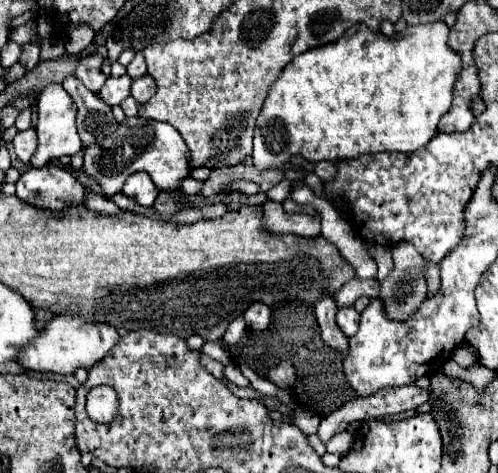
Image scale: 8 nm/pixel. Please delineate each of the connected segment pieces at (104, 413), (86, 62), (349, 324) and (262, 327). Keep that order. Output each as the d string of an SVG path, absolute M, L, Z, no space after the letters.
M106 385L92 389L86 409L94 421L112 421L112 417L116 415L116 393L112 393L112 389L108 389Z
M92 53L90 57L82 57L82 61L78 63L76 71L74 71L74 77L78 77L92 93L98 93L100 91L100 85L106 81L106 75L102 73L102 57L98 53Z
M344 307L336 313L336 323L342 329L342 333L346 337L352 337L358 331L358 323L360 323L360 315L354 307Z
M254 303L244 311L244 321L250 331L262 333L268 329L270 323L270 307L264 303Z

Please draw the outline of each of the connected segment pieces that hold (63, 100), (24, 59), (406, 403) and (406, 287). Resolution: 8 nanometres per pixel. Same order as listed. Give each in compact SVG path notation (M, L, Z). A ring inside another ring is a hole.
M48 85L48 89L44 89L44 93L40 93L38 101L38 123L36 123L36 133L38 133L38 147L32 155L32 165L42 167L48 164L52 159L58 159L62 155L74 155L82 149L82 141L78 137L76 131L76 103L72 101L72 97L64 91L62 85Z
M26 43L26 45L22 45L22 55L20 55L18 63L20 63L26 71L30 71L38 61L40 61L40 47L38 47L36 43Z
M416 385L386 387L372 395L356 397L354 401L348 401L342 407L334 409L330 415L322 419L318 435L326 443L330 437L344 431L348 423L364 421L370 417L378 419L384 415L394 415L400 411L416 409L424 403L428 403L428 389L416 389Z
M406 243L394 245L394 269L386 279L378 281L380 283L378 299L382 301L384 313L388 319L406 321L408 317L416 313L420 303L428 297L428 285L426 285L426 275L424 275L424 269L428 267L428 263L430 261L426 261L412 245L406 245Z

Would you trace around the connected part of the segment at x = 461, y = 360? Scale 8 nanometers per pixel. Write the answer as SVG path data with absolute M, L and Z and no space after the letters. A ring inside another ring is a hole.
M460 345L454 353L452 353L452 359L460 365L460 367L470 367L477 362L477 353L475 349L472 349L472 345Z

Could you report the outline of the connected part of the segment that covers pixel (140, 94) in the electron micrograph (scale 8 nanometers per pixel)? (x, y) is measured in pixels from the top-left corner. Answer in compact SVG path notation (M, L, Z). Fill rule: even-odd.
M142 75L142 77L136 77L132 79L132 89L130 89L130 95L142 105L144 101L148 101L148 97L152 97L152 93L156 91L156 85L154 85L154 79L150 75Z

